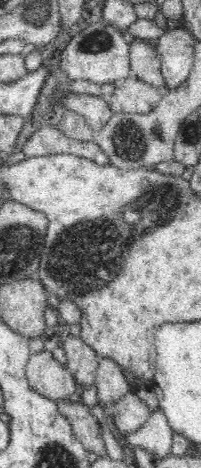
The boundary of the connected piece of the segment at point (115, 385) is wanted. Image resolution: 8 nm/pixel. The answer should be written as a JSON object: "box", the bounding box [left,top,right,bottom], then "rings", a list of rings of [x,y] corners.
{"box":[94,358,131,408],"rings":[[[100,358],[94,381],[97,387],[97,399],[107,408],[114,407],[124,395],[131,393],[130,385],[118,362],[112,358]]]}

